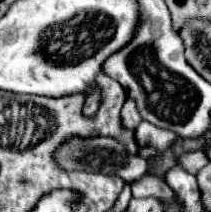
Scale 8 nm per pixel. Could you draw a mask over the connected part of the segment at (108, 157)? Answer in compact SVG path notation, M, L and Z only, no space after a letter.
M109 136L89 138L89 140L73 138L67 146L61 148L59 160L61 160L63 168L67 168L67 170L87 170L87 172L113 174L113 176L123 178L123 182L127 182L127 184L131 184L131 182L135 182L147 174L147 160L137 156L137 154L129 154L117 138L109 138Z

